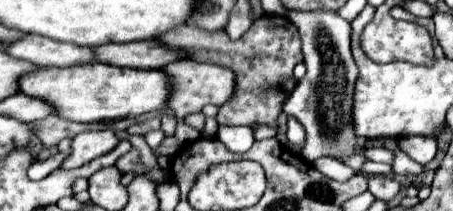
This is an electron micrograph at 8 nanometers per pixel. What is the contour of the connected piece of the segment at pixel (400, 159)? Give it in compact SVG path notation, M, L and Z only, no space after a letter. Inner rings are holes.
M388 142L386 148L390 148L390 150L394 148L394 166L392 166L394 174L422 174L424 166L418 164L418 162L414 162L412 158L408 158L402 150L398 150L396 144Z

